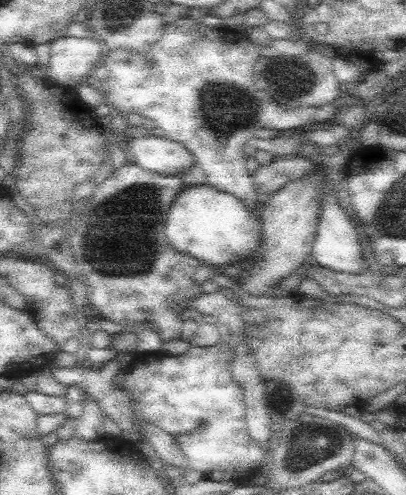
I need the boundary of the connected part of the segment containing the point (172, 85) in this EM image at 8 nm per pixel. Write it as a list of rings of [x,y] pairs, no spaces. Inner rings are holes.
[[[179,18],[179,20],[173,20],[169,23],[166,23],[165,30],[161,38],[157,42],[151,44],[149,52],[153,58],[153,63],[147,63],[146,60],[143,60],[140,55],[135,52],[135,50],[128,49],[114,49],[109,55],[103,57],[103,61],[110,70],[110,76],[108,77],[107,84],[109,86],[109,91],[106,96],[106,104],[108,104],[113,113],[119,113],[123,116],[129,115],[131,113],[137,113],[148,123],[149,126],[159,126],[161,130],[165,130],[167,138],[170,140],[179,142],[183,144],[190,152],[194,155],[194,160],[196,164],[199,164],[200,169],[203,170],[205,176],[207,176],[207,184],[210,187],[234,194],[245,206],[249,206],[251,210],[257,211],[260,209],[259,214],[261,214],[261,206],[258,204],[257,200],[257,187],[254,176],[249,174],[247,171],[246,163],[248,157],[245,155],[244,147],[247,142],[254,140],[255,133],[259,129],[271,129],[276,131],[286,131],[288,129],[296,129],[300,126],[305,126],[306,124],[309,127],[321,127],[321,124],[326,122],[332,123],[335,119],[335,104],[325,104],[323,106],[301,106],[300,108],[284,108],[279,102],[276,102],[275,99],[271,99],[268,92],[259,90],[256,86],[254,80],[253,68],[255,62],[259,60],[259,50],[257,50],[257,44],[253,44],[253,38],[248,34],[244,29],[231,29],[227,26],[220,27],[209,27],[203,24],[203,21],[197,21],[193,18]]]

